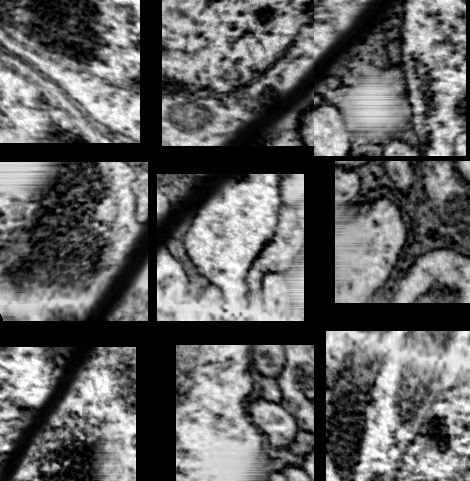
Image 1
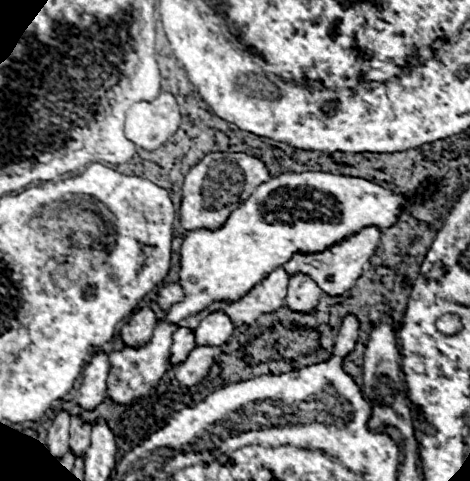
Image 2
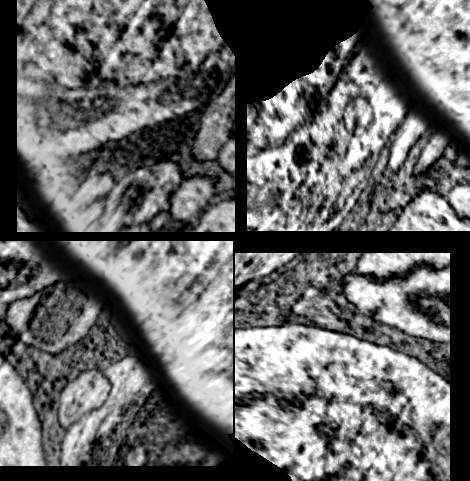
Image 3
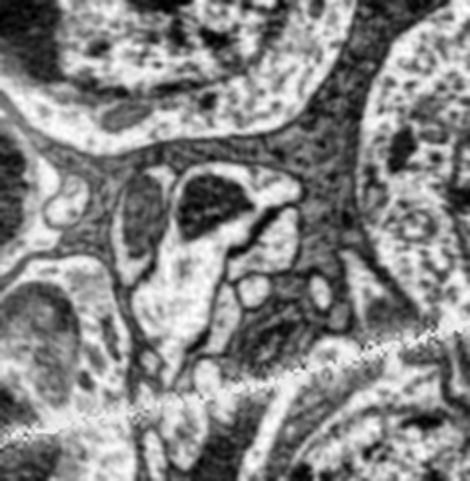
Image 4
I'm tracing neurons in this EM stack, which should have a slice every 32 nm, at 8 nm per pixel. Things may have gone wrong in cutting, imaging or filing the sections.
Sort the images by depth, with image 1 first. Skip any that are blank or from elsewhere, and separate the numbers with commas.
1, 3, 4, 2

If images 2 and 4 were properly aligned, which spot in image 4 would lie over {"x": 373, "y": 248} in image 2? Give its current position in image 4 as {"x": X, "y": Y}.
{"x": 300, "y": 224}

